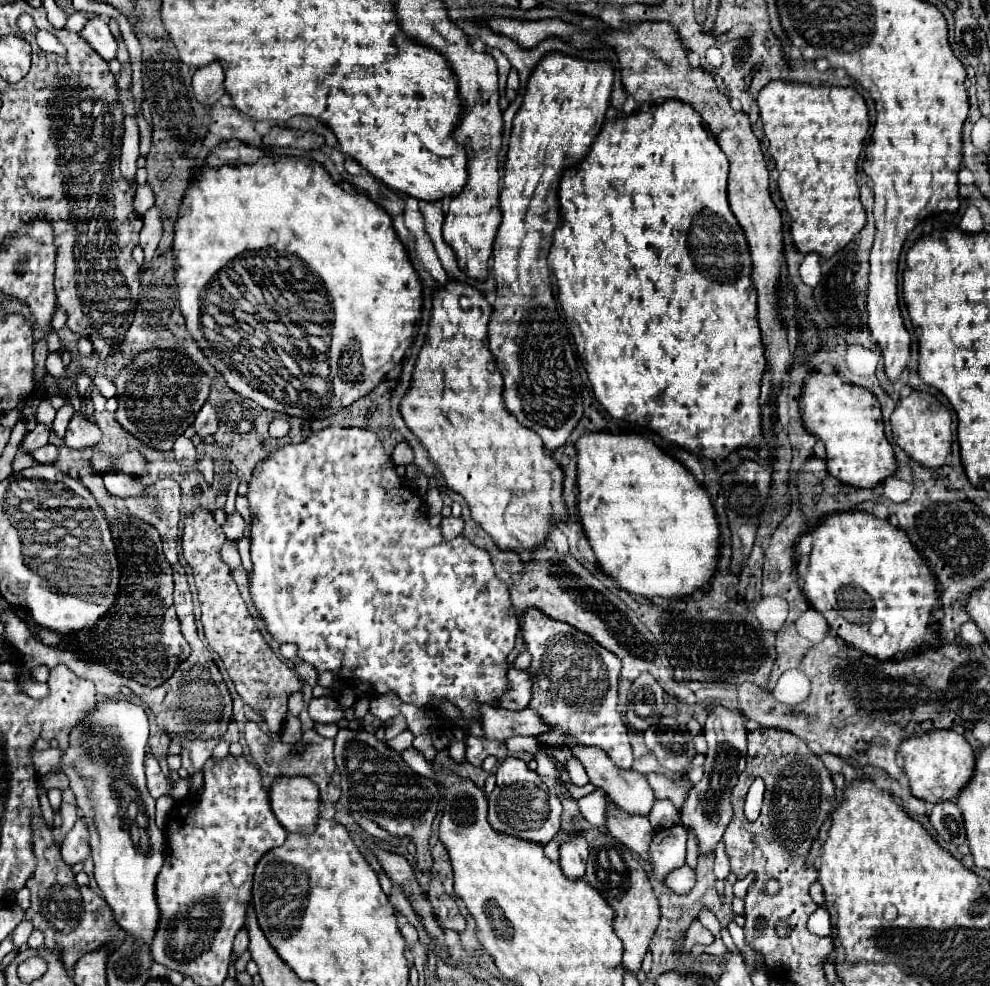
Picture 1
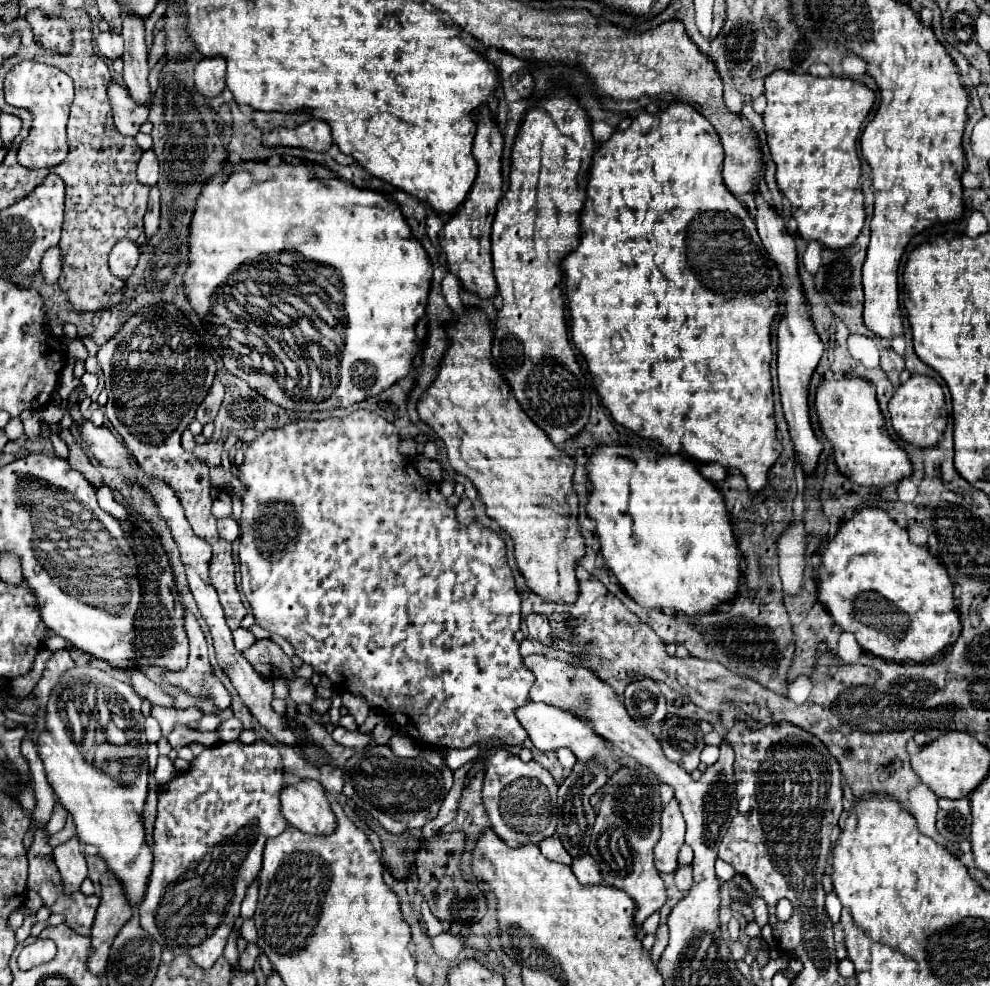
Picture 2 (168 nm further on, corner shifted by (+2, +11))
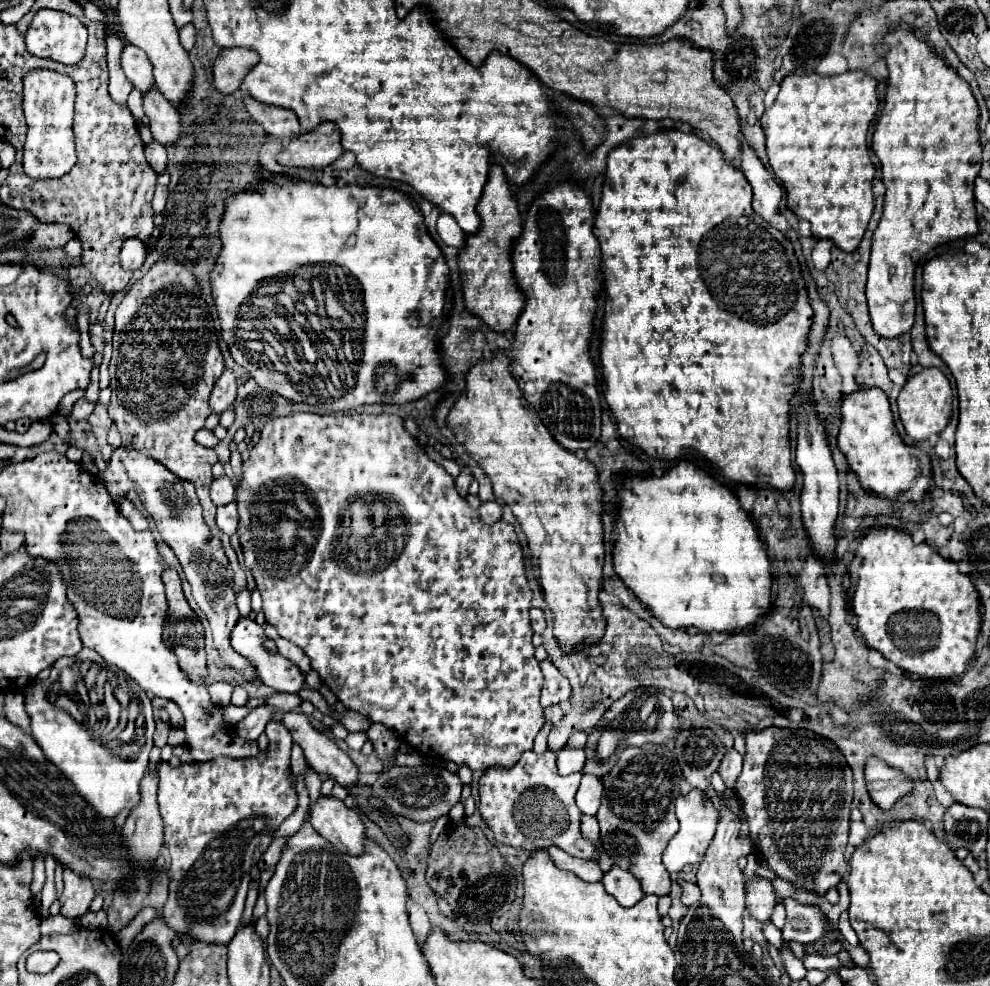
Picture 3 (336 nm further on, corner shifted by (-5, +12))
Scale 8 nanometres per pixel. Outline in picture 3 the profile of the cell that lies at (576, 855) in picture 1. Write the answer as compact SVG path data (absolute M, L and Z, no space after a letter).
M612 865L612 869L608 873L604 873L602 885L624 907L632 907L636 901L640 901L644 897L636 877L632 877L632 873L628 873L624 869L618 869L618 865Z

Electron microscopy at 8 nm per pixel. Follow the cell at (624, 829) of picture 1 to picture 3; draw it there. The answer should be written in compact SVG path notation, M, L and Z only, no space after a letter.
M682 883L682 903L684 905L694 905L700 899L700 889L696 883Z

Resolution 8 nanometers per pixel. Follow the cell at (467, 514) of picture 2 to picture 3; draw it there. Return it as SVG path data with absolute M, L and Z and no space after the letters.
M484 501L478 507L478 517L482 523L496 523L502 515L502 507L496 501Z

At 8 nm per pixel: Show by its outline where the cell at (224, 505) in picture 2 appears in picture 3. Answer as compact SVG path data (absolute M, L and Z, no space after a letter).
M224 475L220 479L214 479L212 481L212 487L210 487L210 497L214 501L216 507L222 507L222 505L228 505L236 499L236 487L232 485L232 481Z

